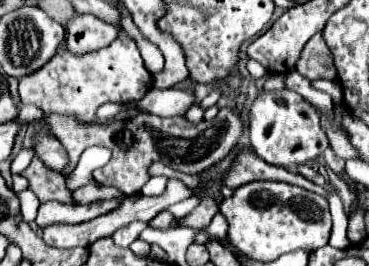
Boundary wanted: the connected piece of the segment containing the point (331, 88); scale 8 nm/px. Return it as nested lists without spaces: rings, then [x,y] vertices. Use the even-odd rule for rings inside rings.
[[[314,80],[312,84],[314,84],[316,88],[320,88],[320,90],[328,92],[328,94],[332,96],[332,100],[334,100],[334,102],[342,104],[342,90],[340,90],[340,84],[336,84],[334,80]]]

